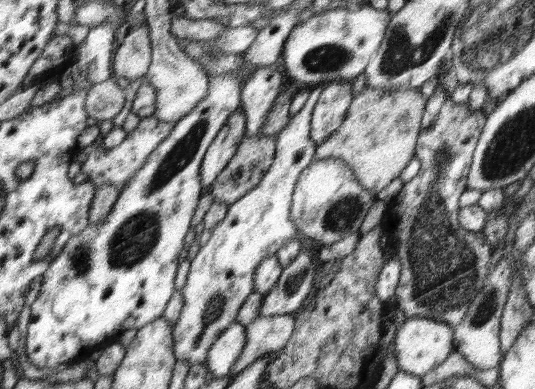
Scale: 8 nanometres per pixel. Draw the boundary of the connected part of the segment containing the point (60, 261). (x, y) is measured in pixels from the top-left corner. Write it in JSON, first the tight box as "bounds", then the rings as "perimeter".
{"bounds":[25,75,245,368],"perimeter":[[[210,75],[207,98],[175,124],[168,138],[152,152],[132,180],[121,188],[104,222],[89,224],[83,232],[67,241],[42,276],[39,296],[31,305],[31,319],[25,336],[25,352],[31,364],[37,368],[59,366],[75,358],[83,344],[95,346],[115,334],[139,330],[162,317],[173,294],[173,278],[183,250],[183,238],[189,230],[195,206],[204,195],[201,183],[204,156],[221,128],[242,106],[245,81],[243,75]]]}

